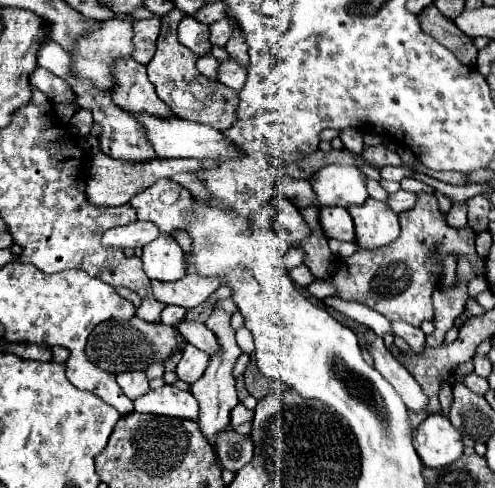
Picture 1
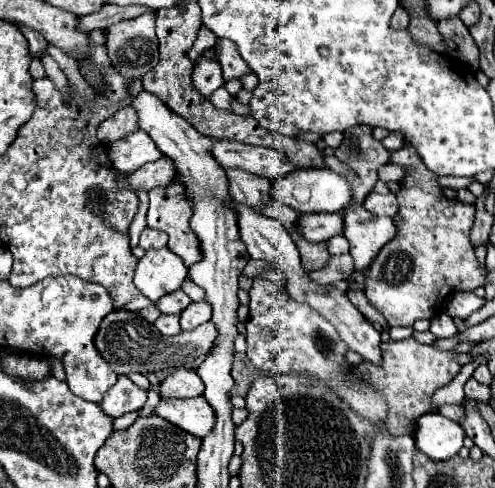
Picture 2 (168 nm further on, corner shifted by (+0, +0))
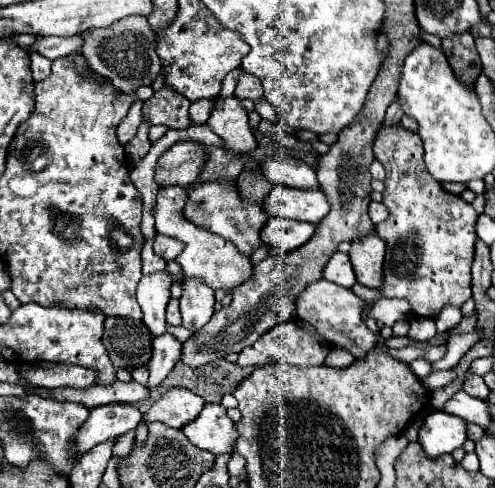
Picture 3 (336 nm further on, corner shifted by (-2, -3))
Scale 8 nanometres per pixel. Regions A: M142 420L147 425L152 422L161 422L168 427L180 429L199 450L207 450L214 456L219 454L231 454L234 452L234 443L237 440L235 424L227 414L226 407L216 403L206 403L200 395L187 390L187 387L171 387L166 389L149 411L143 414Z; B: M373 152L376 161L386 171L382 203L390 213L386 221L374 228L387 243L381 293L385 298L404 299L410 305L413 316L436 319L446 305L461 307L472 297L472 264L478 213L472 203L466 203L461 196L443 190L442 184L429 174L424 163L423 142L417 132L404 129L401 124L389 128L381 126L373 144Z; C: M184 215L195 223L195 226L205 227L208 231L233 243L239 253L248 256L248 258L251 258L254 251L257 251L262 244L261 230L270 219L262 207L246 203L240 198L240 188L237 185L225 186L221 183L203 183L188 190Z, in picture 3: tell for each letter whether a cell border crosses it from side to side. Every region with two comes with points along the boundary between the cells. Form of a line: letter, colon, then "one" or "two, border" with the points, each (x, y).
A: two, border (206, 403), (199, 411), (199, 414), (187, 422), (181, 429)
B: one
C: one

